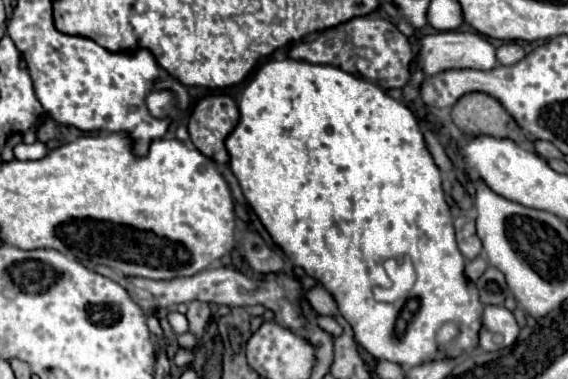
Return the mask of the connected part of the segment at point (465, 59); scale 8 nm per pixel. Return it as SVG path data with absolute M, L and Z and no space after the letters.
M445 31L445 33L437 33L437 35L427 35L421 39L421 67L425 71L425 75L437 75L441 71L447 69L479 69L479 71L489 71L493 67L497 67L497 57L495 57L495 47L481 37L479 33L467 31Z

